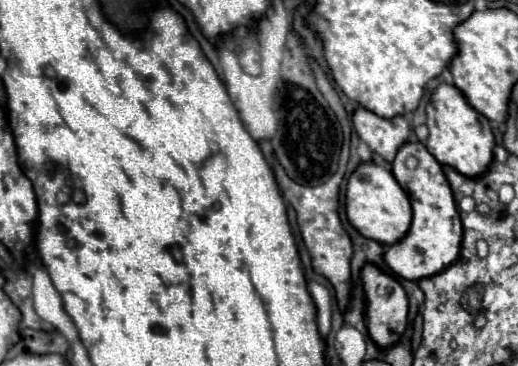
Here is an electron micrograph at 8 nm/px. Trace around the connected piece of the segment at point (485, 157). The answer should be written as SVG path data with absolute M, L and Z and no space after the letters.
M442 83L434 91L434 95L426 107L426 115L428 115L426 125L430 129L426 147L436 157L436 161L440 165L452 167L454 171L458 171L464 177L470 177L470 179L482 177L494 159L496 141L494 141L490 121L482 113L472 109L456 87L446 85L446 83Z

